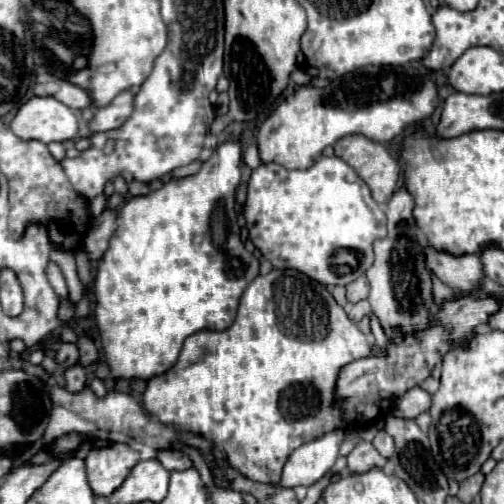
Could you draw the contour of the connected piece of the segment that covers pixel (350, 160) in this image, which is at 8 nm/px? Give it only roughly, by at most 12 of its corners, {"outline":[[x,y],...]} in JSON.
{"outline":[[353,134],[335,142],[369,186],[389,202],[399,164],[383,144]]}

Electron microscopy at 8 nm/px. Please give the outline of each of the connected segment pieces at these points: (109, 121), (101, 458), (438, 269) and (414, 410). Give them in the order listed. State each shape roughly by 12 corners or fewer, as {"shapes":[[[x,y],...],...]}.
{"shapes":[[[133,92],[97,108],[91,132],[119,128],[133,110]],[[129,444],[91,448],[85,458],[95,496],[111,496],[139,462]],[[425,246],[427,268],[449,288],[481,286],[477,254]],[[411,388],[399,398],[393,414],[417,418],[429,410],[431,396],[421,388]]]}

